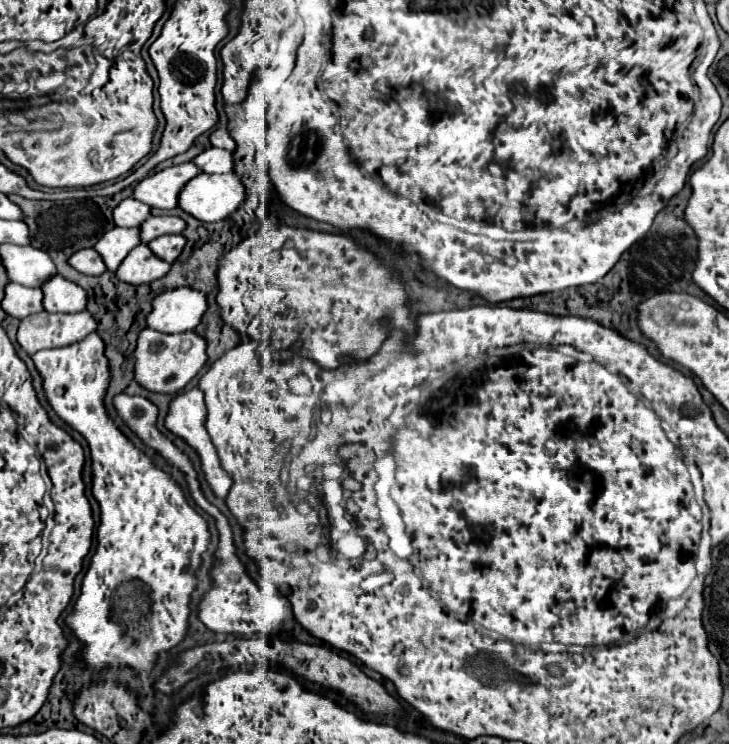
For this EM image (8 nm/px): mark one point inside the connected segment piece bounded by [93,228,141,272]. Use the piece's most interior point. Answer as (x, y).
(113, 246)

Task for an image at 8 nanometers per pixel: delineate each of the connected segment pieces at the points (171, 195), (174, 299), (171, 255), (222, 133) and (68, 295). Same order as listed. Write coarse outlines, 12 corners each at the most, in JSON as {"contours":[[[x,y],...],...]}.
{"contours":[[[191,162],[143,178],[133,198],[159,210],[199,174]],[[193,288],[161,292],[147,328],[165,334],[193,330],[207,310]],[[181,234],[159,236],[147,246],[173,264],[185,246]],[[225,128],[211,132],[209,142],[229,152],[235,150]],[[53,276],[43,284],[47,312],[83,312],[81,286]]]}

